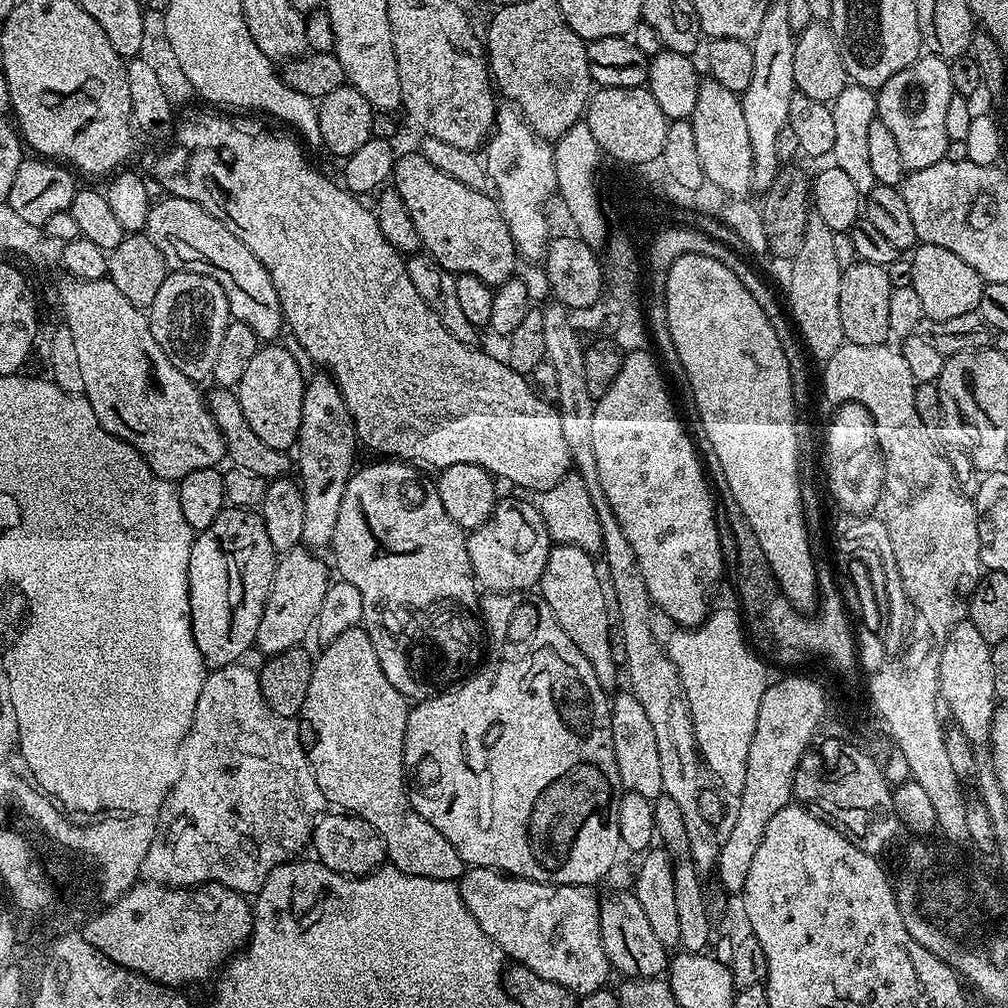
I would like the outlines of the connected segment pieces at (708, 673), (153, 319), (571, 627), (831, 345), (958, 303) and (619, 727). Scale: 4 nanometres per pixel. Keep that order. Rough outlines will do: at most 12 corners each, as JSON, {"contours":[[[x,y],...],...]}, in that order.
{"contours":[[[715,609],[666,651],[696,746],[725,793],[746,783],[770,677],[741,613]],[[169,271],[150,307],[154,342],[208,380],[230,323],[214,278]],[[556,544],[538,595],[566,638],[617,687],[610,596],[577,544]],[[809,213],[789,267],[790,314],[807,353],[846,342],[843,269],[833,236]],[[920,244],[911,288],[925,317],[975,313],[986,282],[974,266]],[[629,690],[611,697],[621,789],[665,795],[653,723]]]}

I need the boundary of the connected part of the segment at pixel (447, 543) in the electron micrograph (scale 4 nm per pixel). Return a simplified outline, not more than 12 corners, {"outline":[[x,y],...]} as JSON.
{"outline":[[357,467],[330,553],[362,594],[382,674],[409,701],[400,616],[472,603],[468,537],[437,481]]}

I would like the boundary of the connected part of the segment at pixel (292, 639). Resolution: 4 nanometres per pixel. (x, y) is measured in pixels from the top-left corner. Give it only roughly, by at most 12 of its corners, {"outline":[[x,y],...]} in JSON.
{"outline":[[301,546],[277,559],[258,622],[265,657],[303,645],[330,583]]}

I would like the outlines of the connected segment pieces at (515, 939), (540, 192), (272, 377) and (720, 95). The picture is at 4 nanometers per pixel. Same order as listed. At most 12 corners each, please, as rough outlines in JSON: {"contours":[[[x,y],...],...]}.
{"contours":[[[469,867],[505,957],[580,998],[608,984],[601,897]],[[497,107],[482,159],[516,251],[548,249],[553,145]],[[276,342],[234,389],[266,446],[297,443],[306,375]],[[701,79],[698,162],[728,198],[753,191],[743,99]]]}

